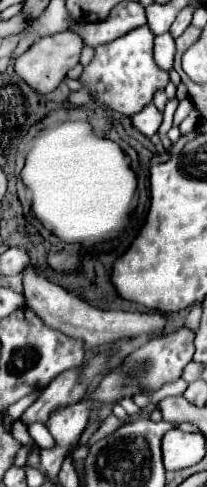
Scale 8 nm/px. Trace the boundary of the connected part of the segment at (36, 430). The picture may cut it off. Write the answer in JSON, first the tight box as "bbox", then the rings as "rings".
{"bbox":[28,423,54,449],"rings":[[[34,423],[34,425],[28,425],[28,433],[30,433],[30,437],[42,447],[42,449],[46,449],[46,447],[52,447],[54,445],[54,439],[52,439],[52,435],[48,433],[48,429],[44,427],[44,425],[40,425],[40,423]]]}

